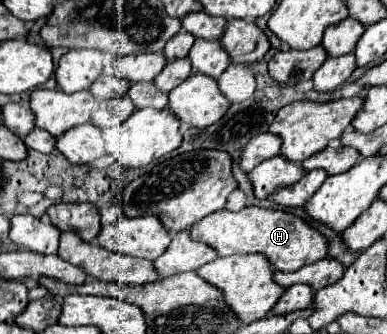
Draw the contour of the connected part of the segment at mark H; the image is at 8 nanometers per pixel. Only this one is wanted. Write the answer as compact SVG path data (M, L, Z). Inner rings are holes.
M245 207L237 213L221 209L195 223L189 231L189 237L195 241L205 241L217 251L219 257L235 253L263 253L277 271L297 271L327 255L327 239L319 231L311 229L297 215L279 209Z

